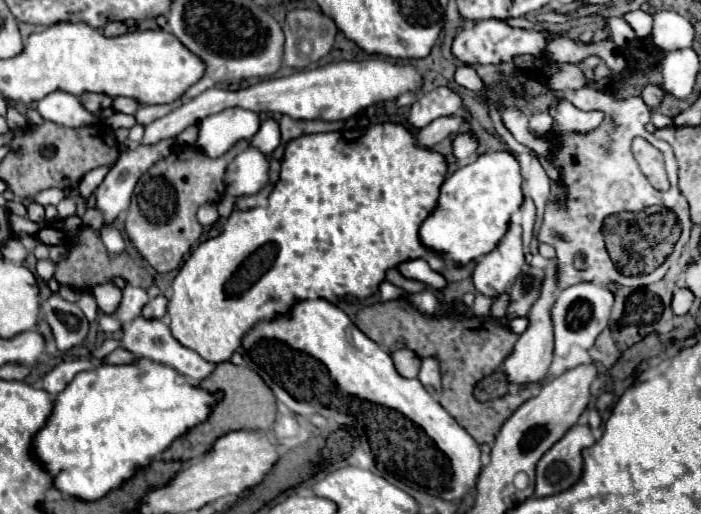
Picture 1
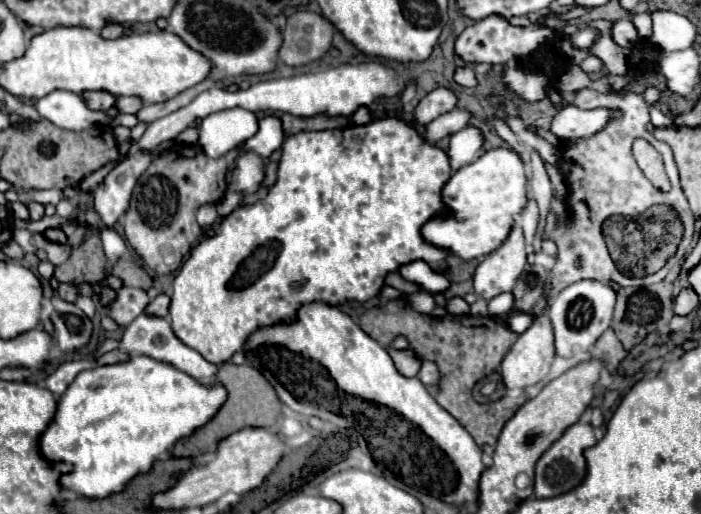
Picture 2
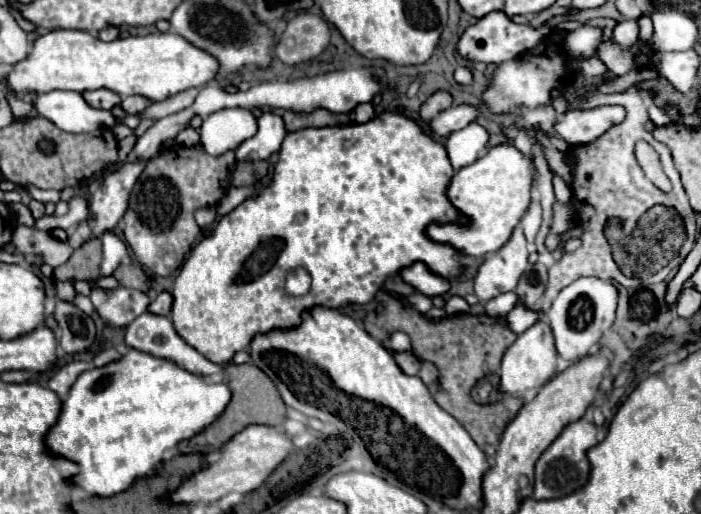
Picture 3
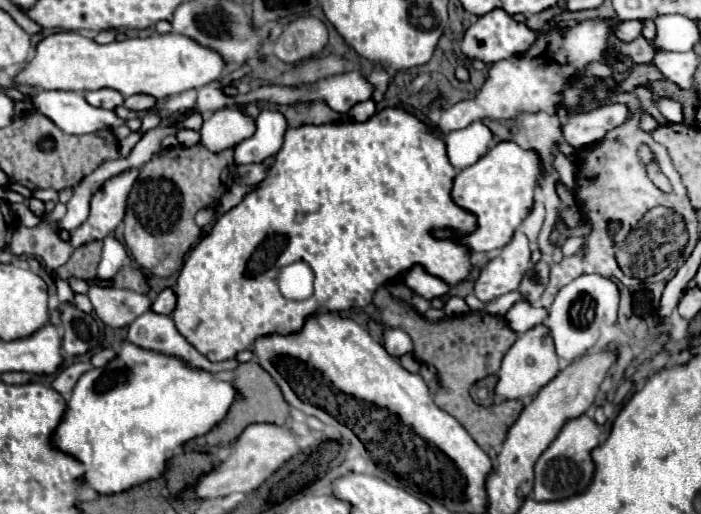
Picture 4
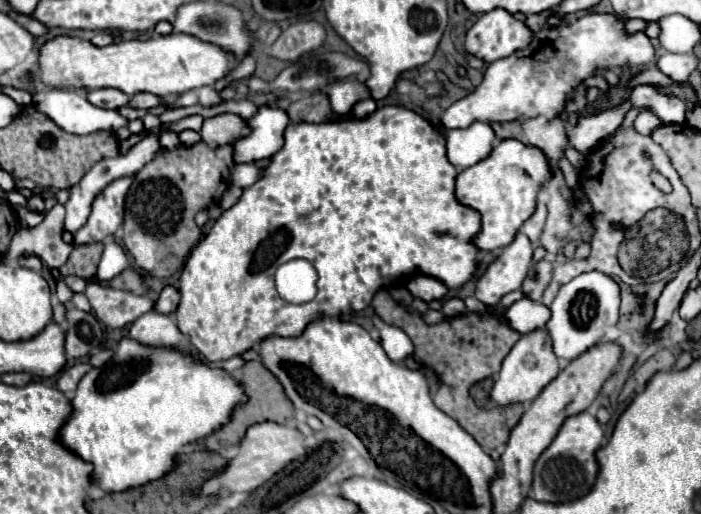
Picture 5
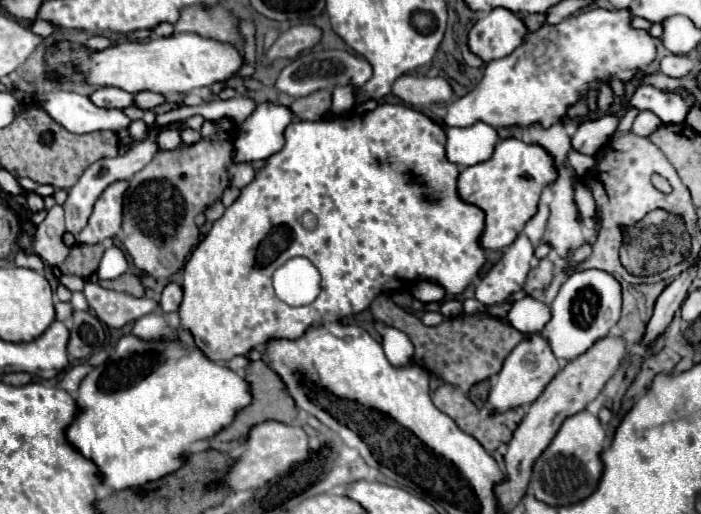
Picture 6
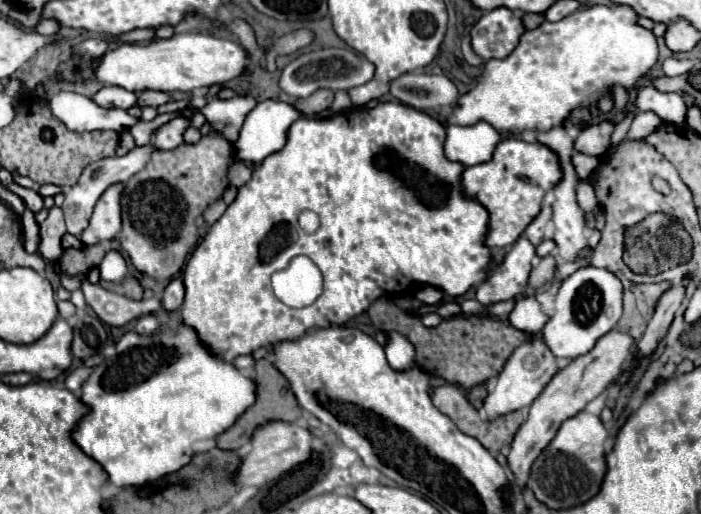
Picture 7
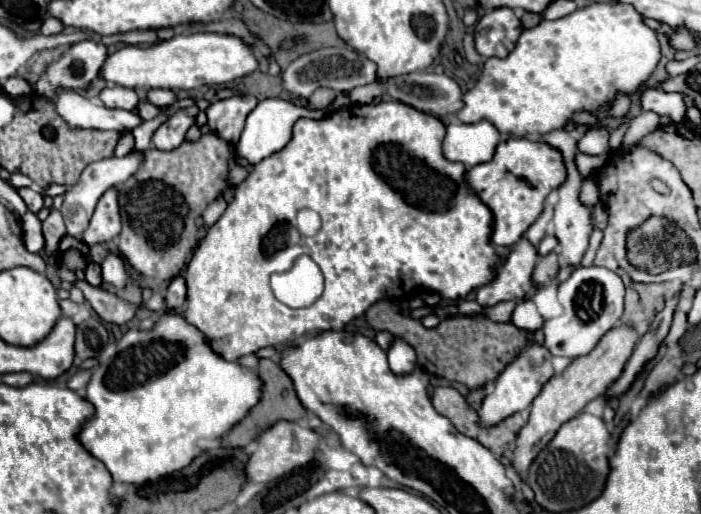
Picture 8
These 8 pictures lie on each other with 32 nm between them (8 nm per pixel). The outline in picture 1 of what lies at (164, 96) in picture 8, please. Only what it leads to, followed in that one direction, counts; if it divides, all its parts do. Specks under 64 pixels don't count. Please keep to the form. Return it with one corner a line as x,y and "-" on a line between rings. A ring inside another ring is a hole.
114,98
112,108
116,112
124,112
124,114
134,114
140,108
140,102
134,98

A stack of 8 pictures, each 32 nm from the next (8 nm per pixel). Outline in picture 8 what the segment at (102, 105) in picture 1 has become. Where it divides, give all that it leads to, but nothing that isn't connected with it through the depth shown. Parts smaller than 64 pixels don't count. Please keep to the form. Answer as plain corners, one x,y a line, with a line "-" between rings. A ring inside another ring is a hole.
108,86
100,92
100,100
108,108
122,108
122,110
134,110
138,106
138,94
132,88
124,86

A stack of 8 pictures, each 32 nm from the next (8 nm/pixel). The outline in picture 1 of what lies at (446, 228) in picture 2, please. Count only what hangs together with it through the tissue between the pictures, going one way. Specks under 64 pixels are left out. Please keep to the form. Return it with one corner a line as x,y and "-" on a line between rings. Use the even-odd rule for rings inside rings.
508,150
486,152
446,178
436,210
420,226
420,240
446,260
468,264
498,246
510,226
510,216
518,212
522,204
522,174
516,156

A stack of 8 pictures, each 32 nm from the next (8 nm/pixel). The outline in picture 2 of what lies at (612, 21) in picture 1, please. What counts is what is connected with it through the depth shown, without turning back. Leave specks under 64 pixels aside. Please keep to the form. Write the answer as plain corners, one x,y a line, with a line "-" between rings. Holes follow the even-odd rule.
620,19
613,21
614,42
618,42
621,47
630,48
634,42
638,42
638,32
636,26
629,19

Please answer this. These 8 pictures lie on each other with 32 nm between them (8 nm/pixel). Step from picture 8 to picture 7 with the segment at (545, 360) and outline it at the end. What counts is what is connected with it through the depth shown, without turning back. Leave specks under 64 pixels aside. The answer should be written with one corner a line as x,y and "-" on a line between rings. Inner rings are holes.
534,338
530,342
524,342
520,348
516,348
512,358
506,362
504,370
496,378
494,390
486,396
484,406
482,406
484,418
496,420
500,416
506,416
510,412
516,412
516,410
530,406
556,372
558,370
554,364
554,356
552,356
552,352
548,352
548,346
544,344
544,340

